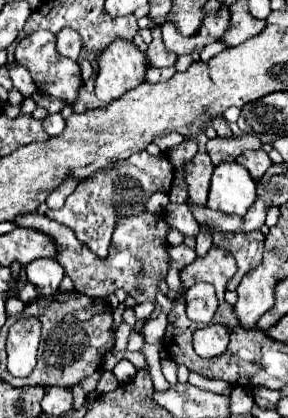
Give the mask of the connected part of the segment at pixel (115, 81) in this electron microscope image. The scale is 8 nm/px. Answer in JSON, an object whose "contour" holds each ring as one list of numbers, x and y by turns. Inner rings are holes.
{"contour":[[115,40,97,60,95,96,105,104,111,104,115,98,121,98,125,92,145,82,145,54,129,40]]}

